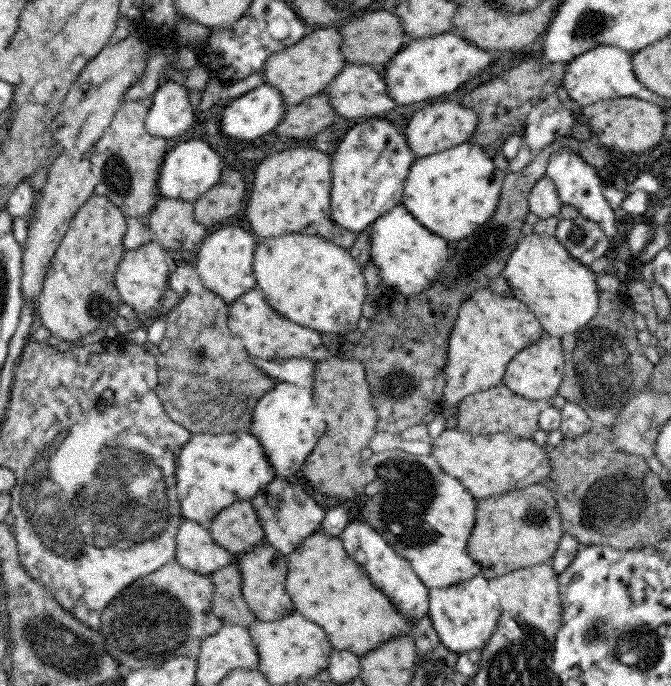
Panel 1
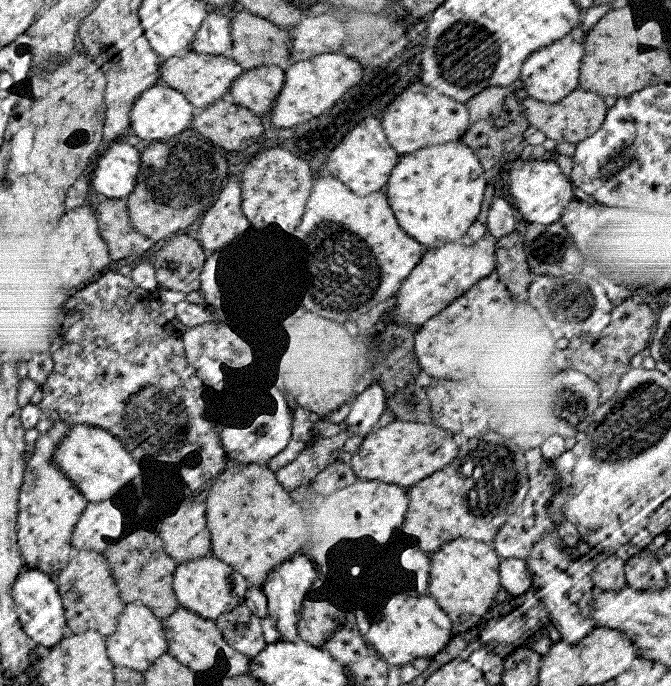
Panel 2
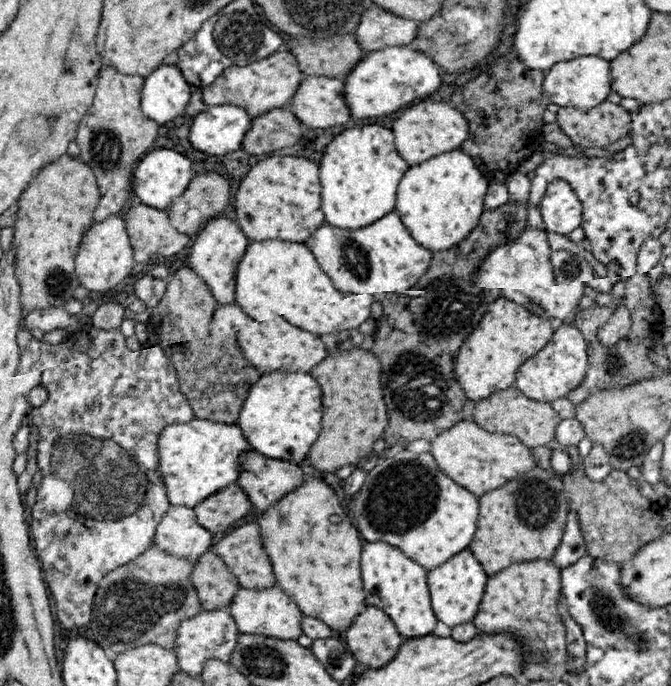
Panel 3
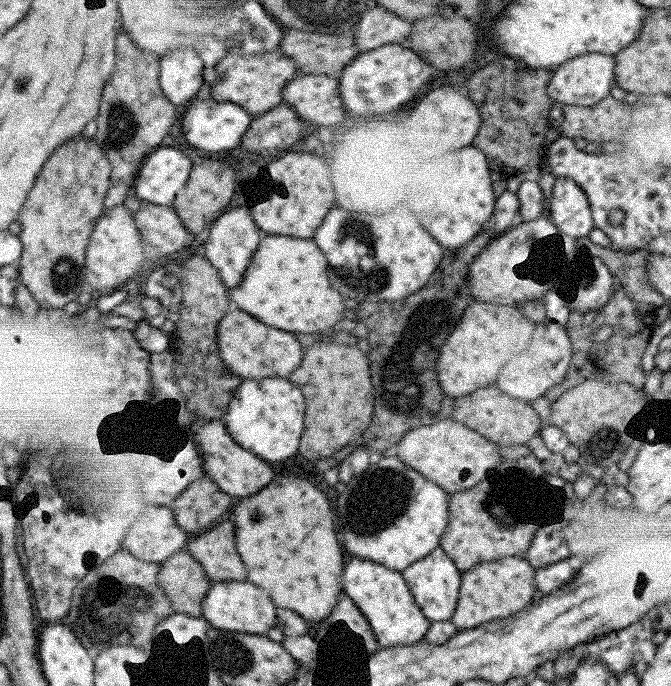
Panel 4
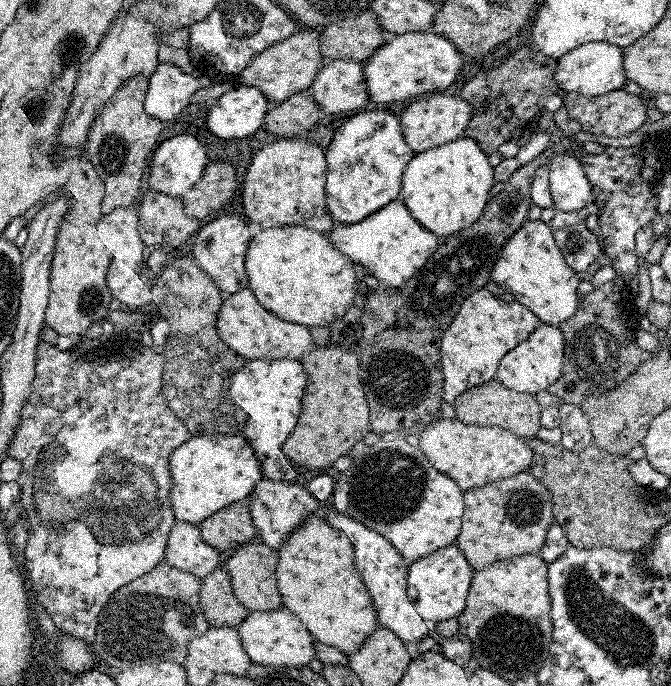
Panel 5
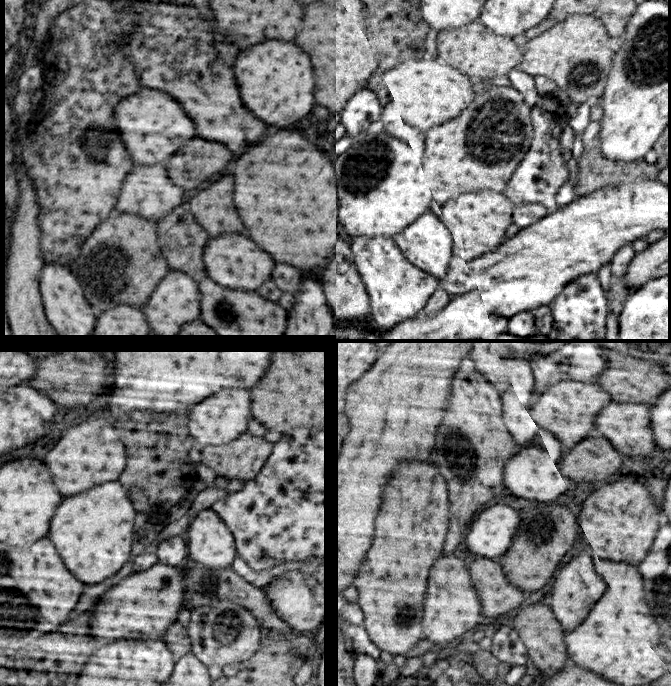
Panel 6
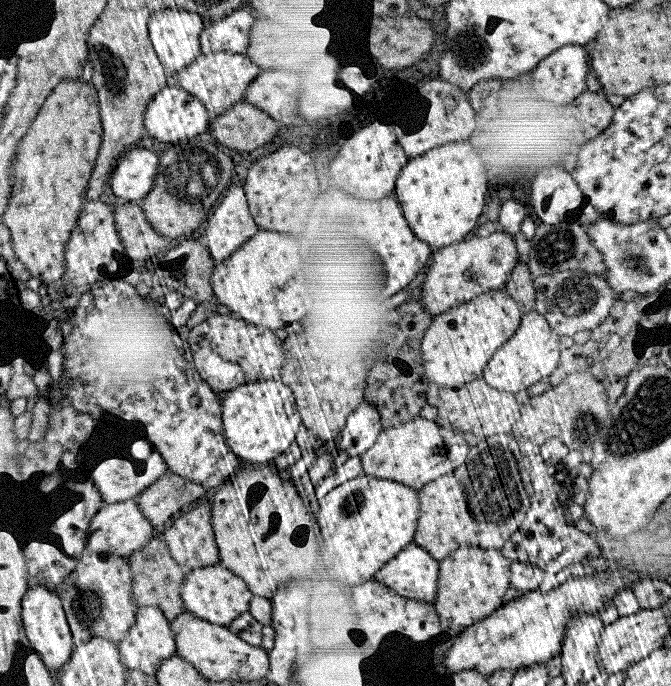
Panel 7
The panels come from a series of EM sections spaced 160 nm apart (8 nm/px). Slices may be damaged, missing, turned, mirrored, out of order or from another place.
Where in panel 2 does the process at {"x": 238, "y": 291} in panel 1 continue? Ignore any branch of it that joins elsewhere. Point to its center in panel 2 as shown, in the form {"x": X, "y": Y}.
{"x": 223, "y": 221}

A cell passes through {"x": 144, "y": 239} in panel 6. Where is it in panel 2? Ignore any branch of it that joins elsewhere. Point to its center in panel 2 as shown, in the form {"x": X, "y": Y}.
{"x": 91, "y": 603}

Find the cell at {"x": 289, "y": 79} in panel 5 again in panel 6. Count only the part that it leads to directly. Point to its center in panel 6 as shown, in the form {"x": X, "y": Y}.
{"x": 567, "y": 410}

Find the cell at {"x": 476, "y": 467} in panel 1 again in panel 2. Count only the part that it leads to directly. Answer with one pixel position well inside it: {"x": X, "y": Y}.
{"x": 400, "y": 453}

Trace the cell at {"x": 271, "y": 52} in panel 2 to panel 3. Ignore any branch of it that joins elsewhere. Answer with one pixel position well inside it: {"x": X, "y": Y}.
{"x": 333, "y": 57}

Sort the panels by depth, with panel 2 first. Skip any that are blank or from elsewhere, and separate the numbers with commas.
2, 7, 6, 4, 3, 5, 1

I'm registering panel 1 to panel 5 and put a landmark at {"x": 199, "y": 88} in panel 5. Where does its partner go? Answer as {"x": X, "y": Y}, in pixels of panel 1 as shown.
{"x": 200, "y": 91}

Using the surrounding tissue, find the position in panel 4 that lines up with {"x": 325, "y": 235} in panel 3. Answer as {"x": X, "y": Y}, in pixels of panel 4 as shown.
{"x": 339, "y": 233}

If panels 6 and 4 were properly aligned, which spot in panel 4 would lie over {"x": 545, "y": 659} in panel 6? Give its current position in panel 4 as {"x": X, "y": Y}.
{"x": 201, "y": 304}

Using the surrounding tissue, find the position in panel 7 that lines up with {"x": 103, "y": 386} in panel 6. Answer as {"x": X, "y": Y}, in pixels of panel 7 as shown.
{"x": 456, "y": 48}

